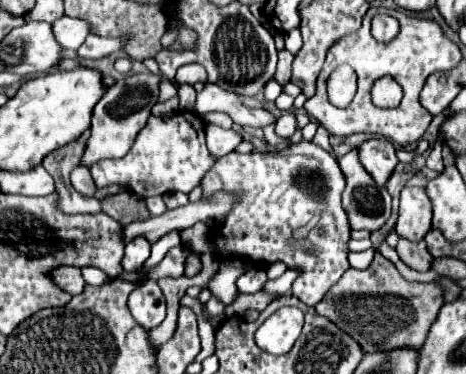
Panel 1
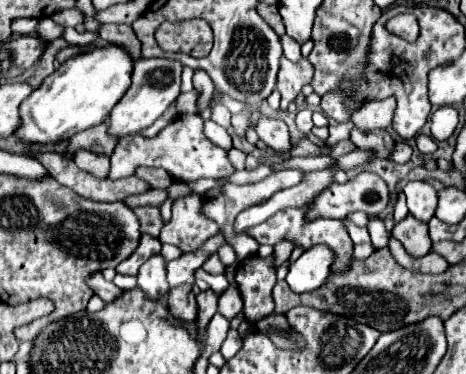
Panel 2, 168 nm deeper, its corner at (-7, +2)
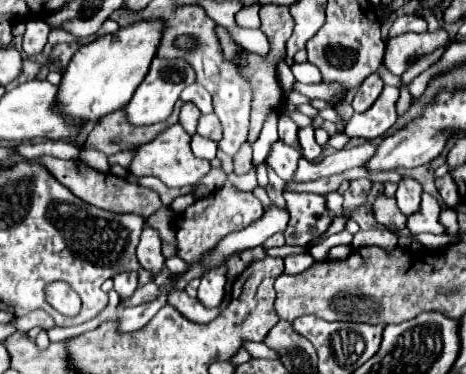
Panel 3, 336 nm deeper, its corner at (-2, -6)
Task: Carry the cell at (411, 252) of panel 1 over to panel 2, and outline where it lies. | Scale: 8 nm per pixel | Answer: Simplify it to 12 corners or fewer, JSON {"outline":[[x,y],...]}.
{"outline":[[406,216],[392,236],[410,256],[432,250],[428,226]]}

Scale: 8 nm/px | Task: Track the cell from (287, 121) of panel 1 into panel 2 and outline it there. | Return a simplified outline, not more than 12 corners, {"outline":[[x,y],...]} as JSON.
{"outline":[[302,106],[296,112],[296,126],[302,134],[312,130],[312,110]]}

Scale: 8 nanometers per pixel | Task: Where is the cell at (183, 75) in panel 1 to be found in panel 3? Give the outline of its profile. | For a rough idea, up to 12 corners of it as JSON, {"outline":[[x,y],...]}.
{"outline":[[185,102],[179,114],[179,124],[187,134],[195,134],[199,108]]}

